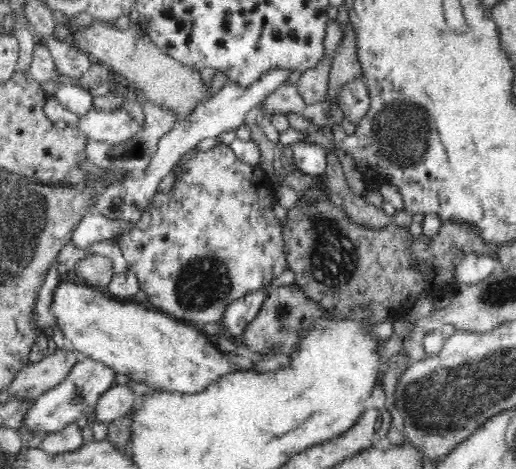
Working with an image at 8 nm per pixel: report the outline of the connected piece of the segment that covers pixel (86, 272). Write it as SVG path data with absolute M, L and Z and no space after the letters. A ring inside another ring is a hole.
M85 252L85 257L76 263L73 277L94 286L106 287L114 277L114 261L98 253Z

